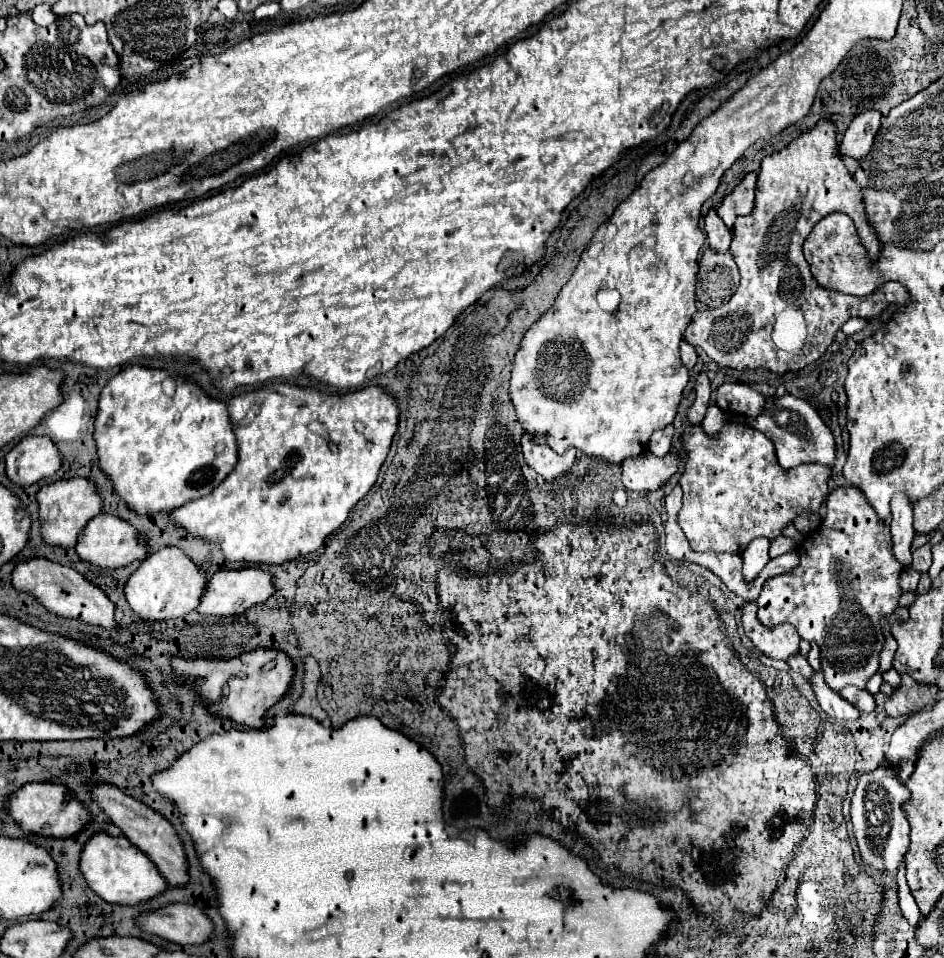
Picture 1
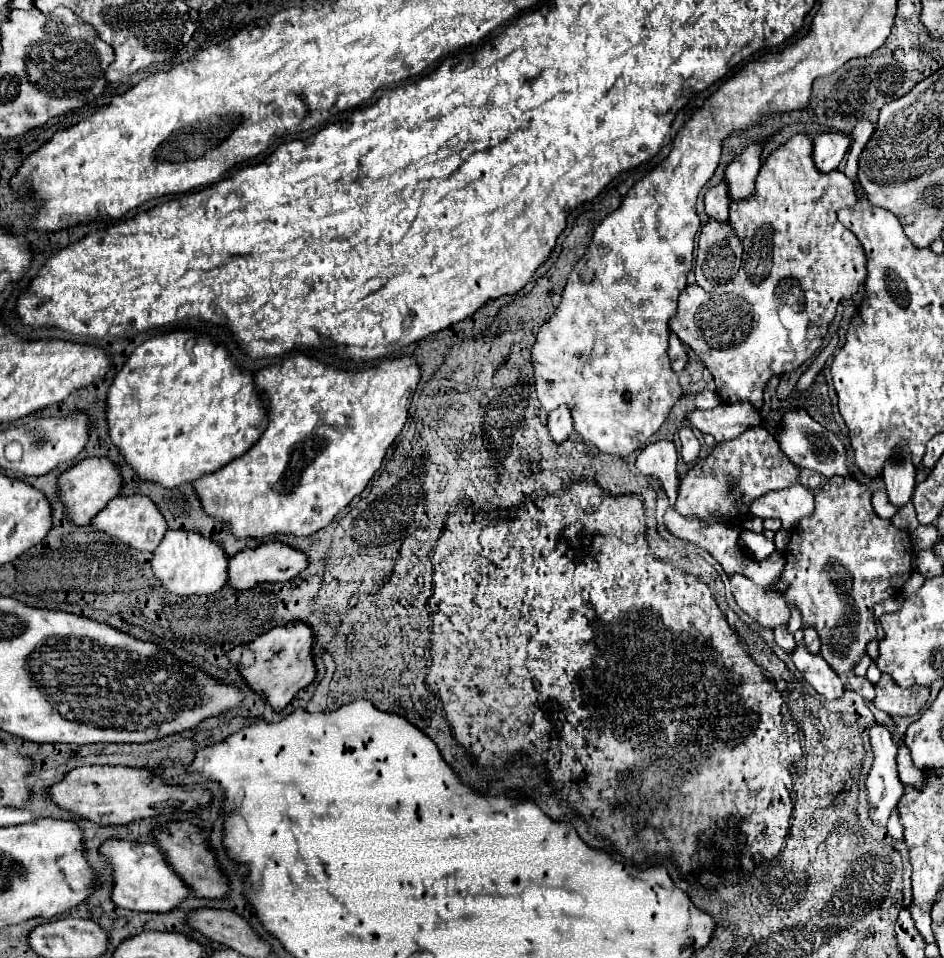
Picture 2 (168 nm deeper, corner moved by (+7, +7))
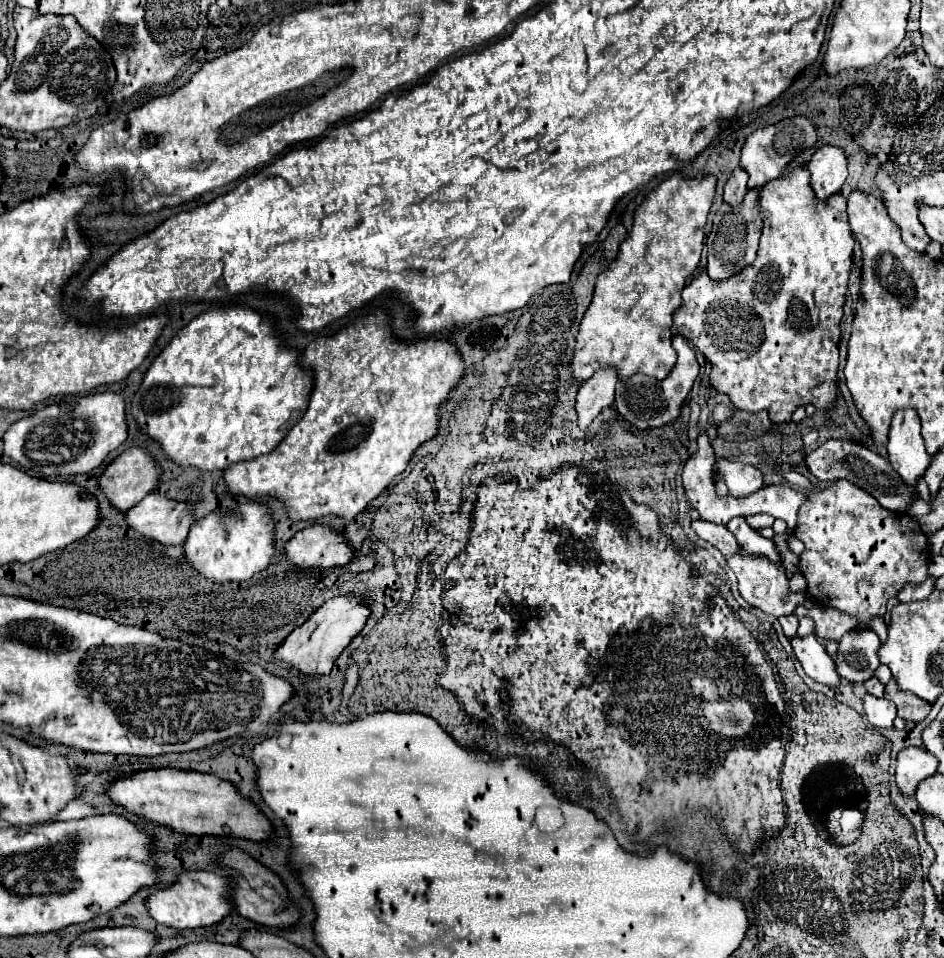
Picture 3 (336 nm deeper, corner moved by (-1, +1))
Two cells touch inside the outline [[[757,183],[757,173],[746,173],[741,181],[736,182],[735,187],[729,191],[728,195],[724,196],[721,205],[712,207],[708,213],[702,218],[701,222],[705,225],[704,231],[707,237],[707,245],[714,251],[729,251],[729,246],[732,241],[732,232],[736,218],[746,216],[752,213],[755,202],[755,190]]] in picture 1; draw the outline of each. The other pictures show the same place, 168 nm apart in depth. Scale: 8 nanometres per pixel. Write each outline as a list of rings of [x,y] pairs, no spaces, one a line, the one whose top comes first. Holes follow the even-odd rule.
[[[746,173],[741,181],[736,182],[735,187],[724,196],[721,205],[717,207],[717,213],[724,221],[728,229],[732,229],[736,218],[752,213],[755,202],[755,190],[757,173]]]
[[[717,207],[710,208],[701,222],[705,225],[704,231],[707,237],[707,245],[714,251],[729,251],[732,232],[724,224],[722,218],[718,216]]]

